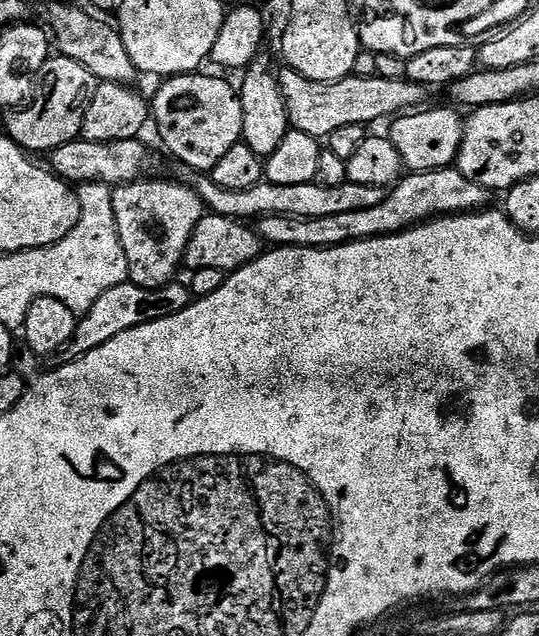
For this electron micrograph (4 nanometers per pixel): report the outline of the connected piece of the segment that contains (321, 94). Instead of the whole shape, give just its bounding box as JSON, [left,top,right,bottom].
[278,69,425,139]

